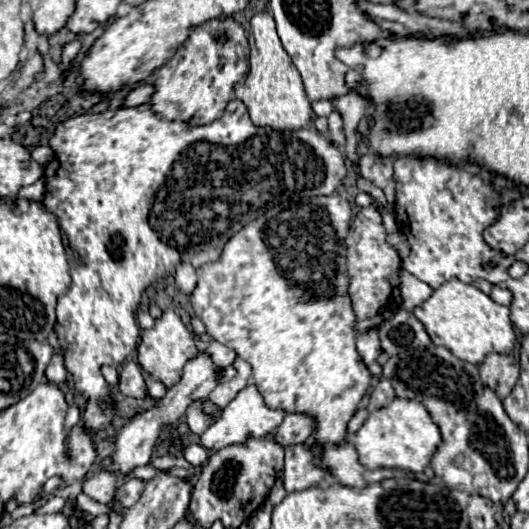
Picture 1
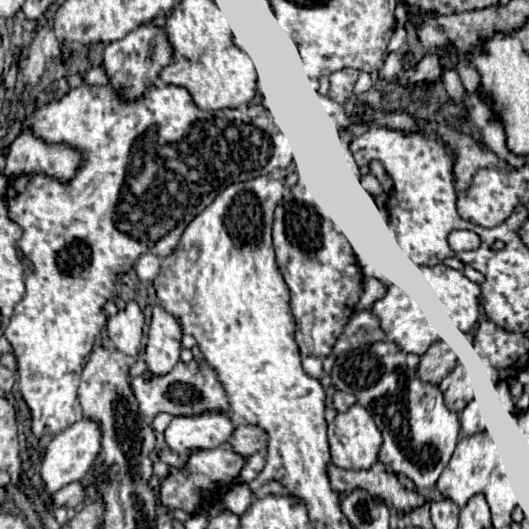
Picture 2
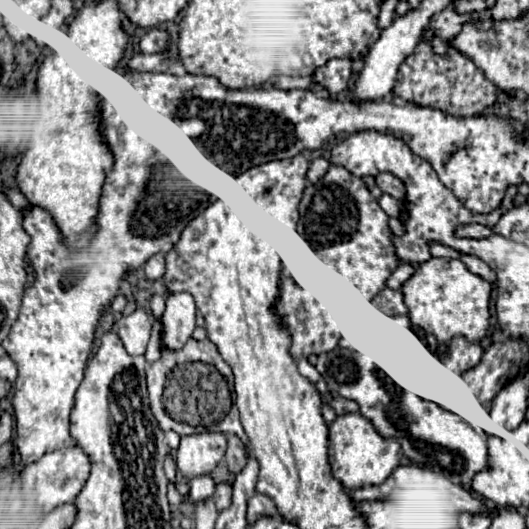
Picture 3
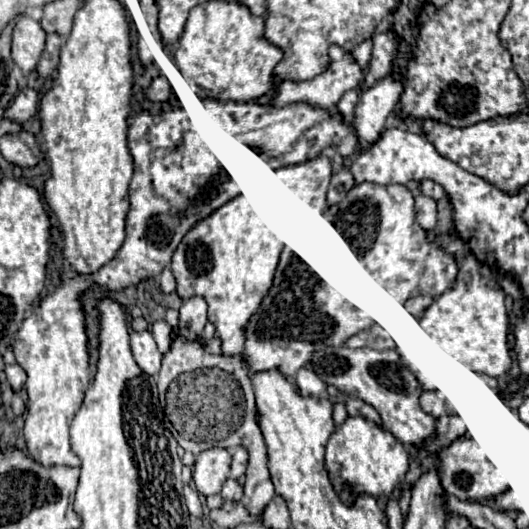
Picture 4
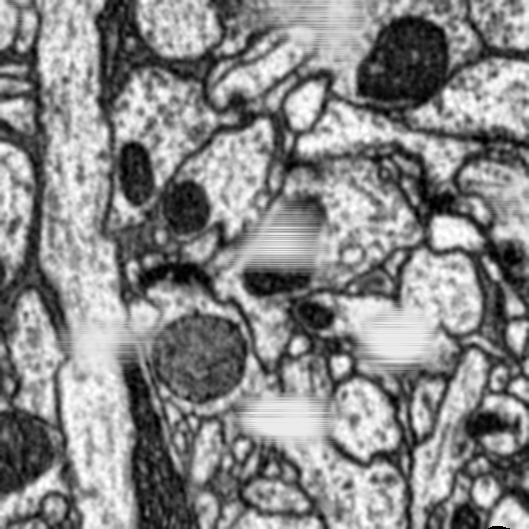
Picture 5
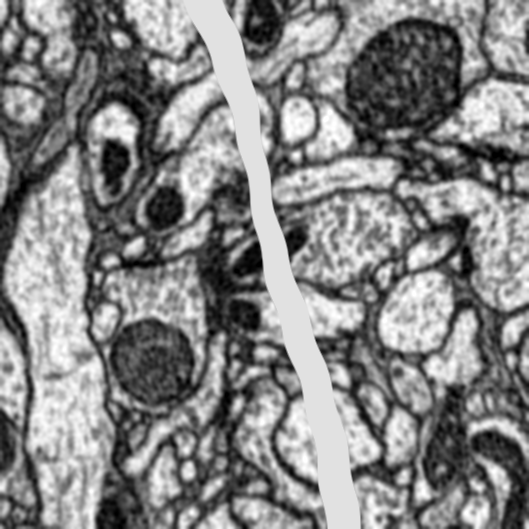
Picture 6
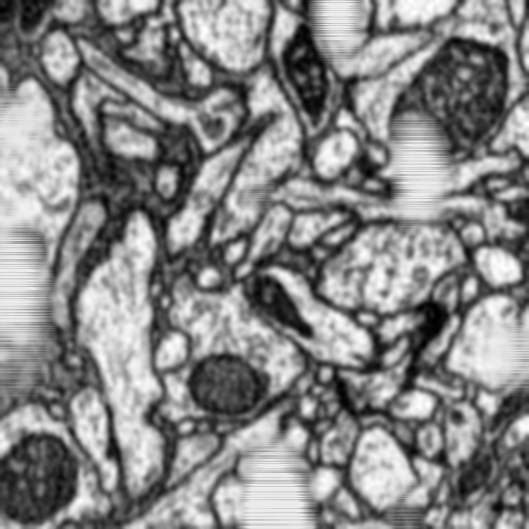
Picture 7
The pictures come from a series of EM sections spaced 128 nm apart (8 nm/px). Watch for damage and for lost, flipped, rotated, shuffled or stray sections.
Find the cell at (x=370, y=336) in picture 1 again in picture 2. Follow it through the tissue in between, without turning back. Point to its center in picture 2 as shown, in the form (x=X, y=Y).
(x=314, y=366)

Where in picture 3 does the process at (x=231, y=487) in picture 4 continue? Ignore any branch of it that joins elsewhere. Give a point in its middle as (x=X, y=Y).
(x=203, y=488)

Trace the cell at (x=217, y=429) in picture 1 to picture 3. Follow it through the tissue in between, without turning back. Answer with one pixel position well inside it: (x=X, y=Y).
(x=197, y=455)

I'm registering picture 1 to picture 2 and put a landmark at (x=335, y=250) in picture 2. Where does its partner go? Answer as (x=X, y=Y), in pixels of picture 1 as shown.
(x=394, y=258)

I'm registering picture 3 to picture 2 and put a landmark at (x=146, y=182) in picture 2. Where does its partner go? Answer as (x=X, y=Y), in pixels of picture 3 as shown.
(x=153, y=190)

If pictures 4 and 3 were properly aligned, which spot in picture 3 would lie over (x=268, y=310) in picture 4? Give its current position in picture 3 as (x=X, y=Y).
(x=267, y=295)

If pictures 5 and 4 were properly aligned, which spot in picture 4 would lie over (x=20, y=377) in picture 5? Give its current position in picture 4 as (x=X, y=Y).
(x=33, y=405)

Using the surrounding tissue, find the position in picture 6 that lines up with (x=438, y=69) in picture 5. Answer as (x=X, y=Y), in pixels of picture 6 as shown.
(x=445, y=87)

